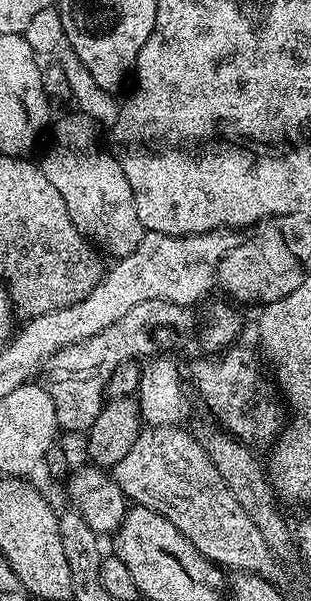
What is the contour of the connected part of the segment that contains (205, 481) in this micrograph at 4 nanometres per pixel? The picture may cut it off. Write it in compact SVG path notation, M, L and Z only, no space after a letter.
M177 425L142 428L131 450L112 466L113 480L128 500L163 515L179 528L201 556L213 564L233 571L254 573L272 584L283 585L287 579L286 566L267 547L265 538L209 459L204 444L181 428Z

